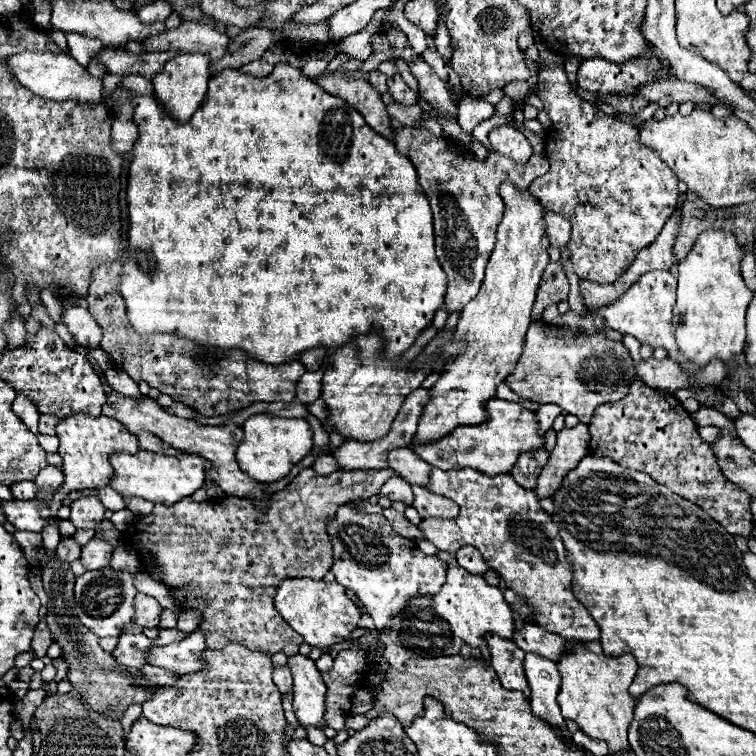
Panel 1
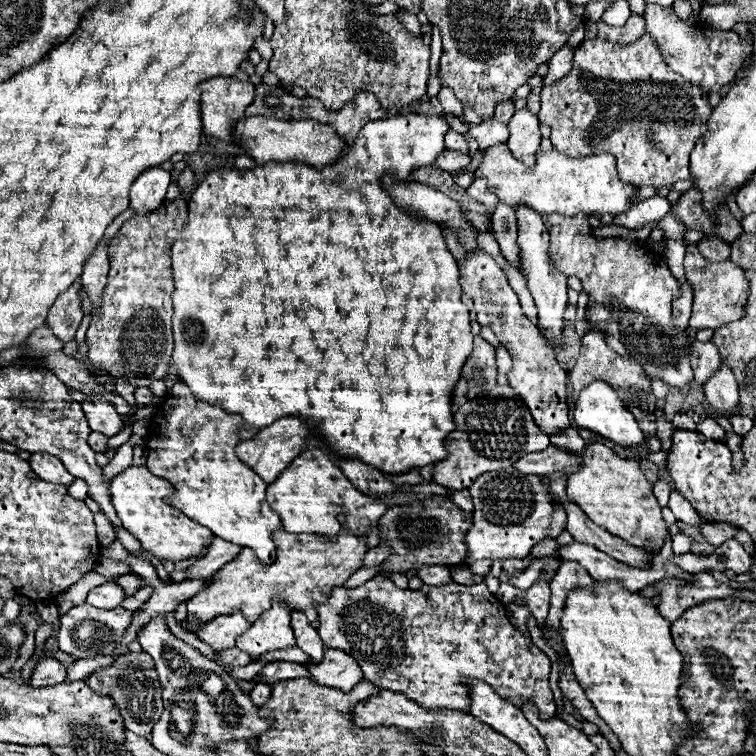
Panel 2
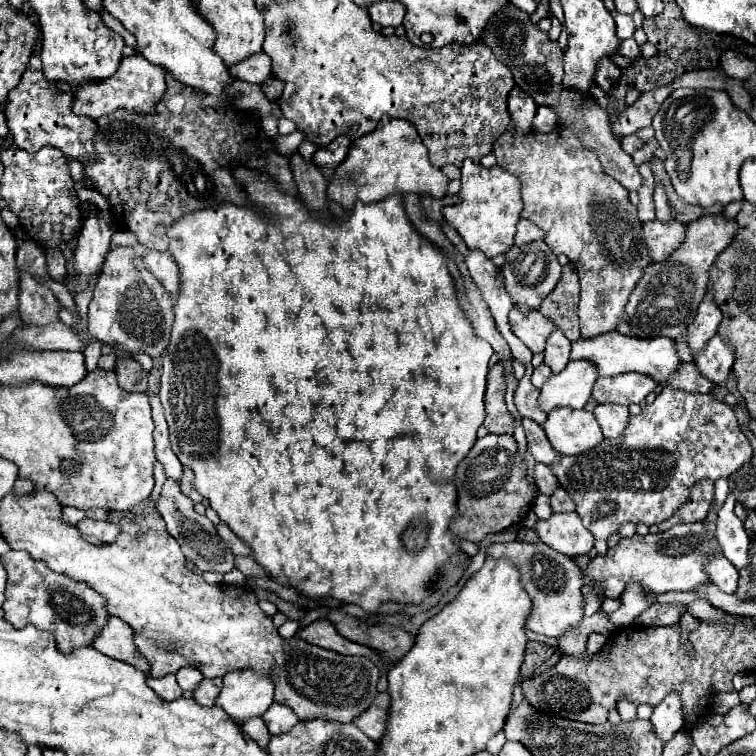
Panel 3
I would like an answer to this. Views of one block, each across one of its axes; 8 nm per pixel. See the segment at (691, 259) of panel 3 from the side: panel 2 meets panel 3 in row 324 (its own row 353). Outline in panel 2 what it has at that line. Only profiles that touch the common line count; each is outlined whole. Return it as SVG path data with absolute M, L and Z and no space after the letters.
M542 216L544 226L550 232L548 256L552 266L564 276L576 276L582 282L584 292L592 304L608 310L586 310L586 318L592 324L602 326L606 334L616 336L634 360L644 368L648 376L660 378L670 386L682 388L692 382L692 368L688 358L686 332L672 328L672 300L680 296L680 282L672 276L662 254L628 244L616 238L596 240L588 216Z

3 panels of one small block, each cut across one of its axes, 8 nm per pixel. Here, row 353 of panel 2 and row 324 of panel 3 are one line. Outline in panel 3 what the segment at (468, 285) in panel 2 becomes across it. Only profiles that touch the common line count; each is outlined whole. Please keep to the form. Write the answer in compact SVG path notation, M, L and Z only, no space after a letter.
M516 306L510 310L510 326L512 332L534 352L544 352L544 342L548 334L554 330L554 322L544 318L538 310L522 312Z

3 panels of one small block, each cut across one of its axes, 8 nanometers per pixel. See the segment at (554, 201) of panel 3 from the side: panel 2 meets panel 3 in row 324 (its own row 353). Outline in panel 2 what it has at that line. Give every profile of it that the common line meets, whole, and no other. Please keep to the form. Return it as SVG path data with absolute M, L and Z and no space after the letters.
M590 330L584 338L582 338L582 350L578 356L576 366L568 372L568 378L572 382L572 394L574 398L580 394L580 390L590 384L592 380L606 380L608 384L612 384L612 388L616 388L620 400L626 404L626 408L640 420L646 418L648 414L652 414L656 410L656 398L652 394L650 388L650 380L644 374L642 366L634 360L624 360L620 354L616 354L614 350L610 350L604 342L604 334L600 330Z

